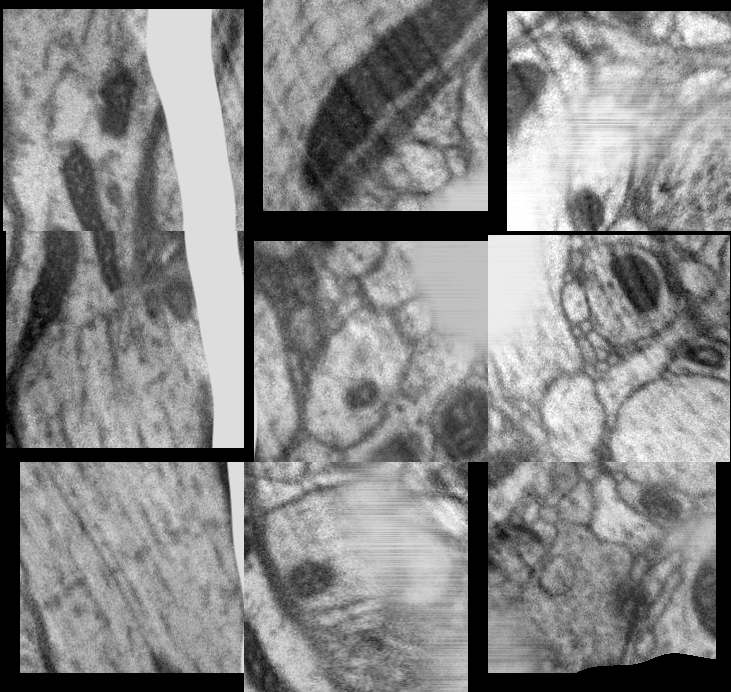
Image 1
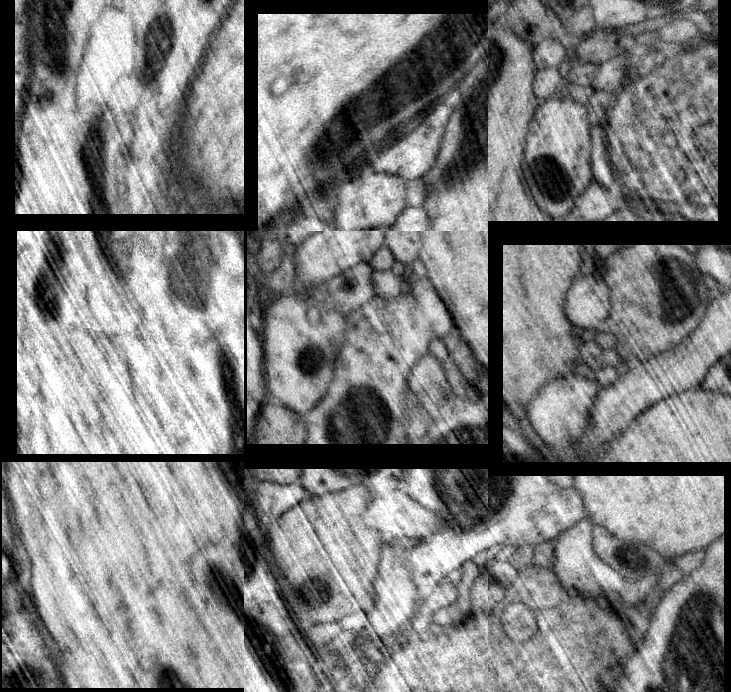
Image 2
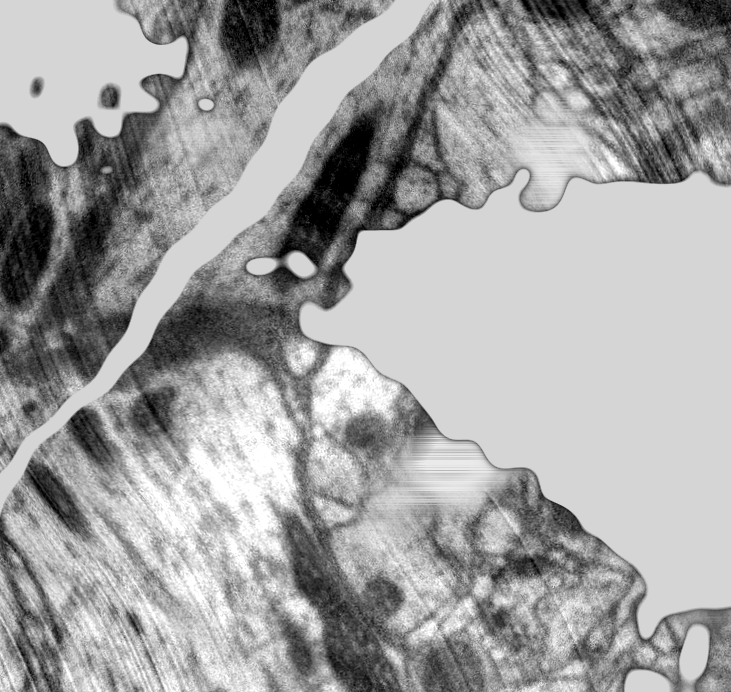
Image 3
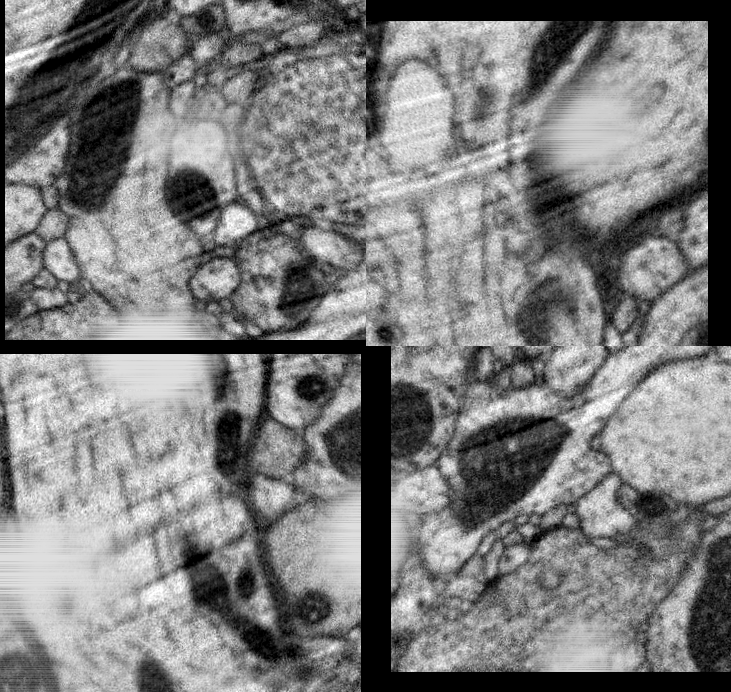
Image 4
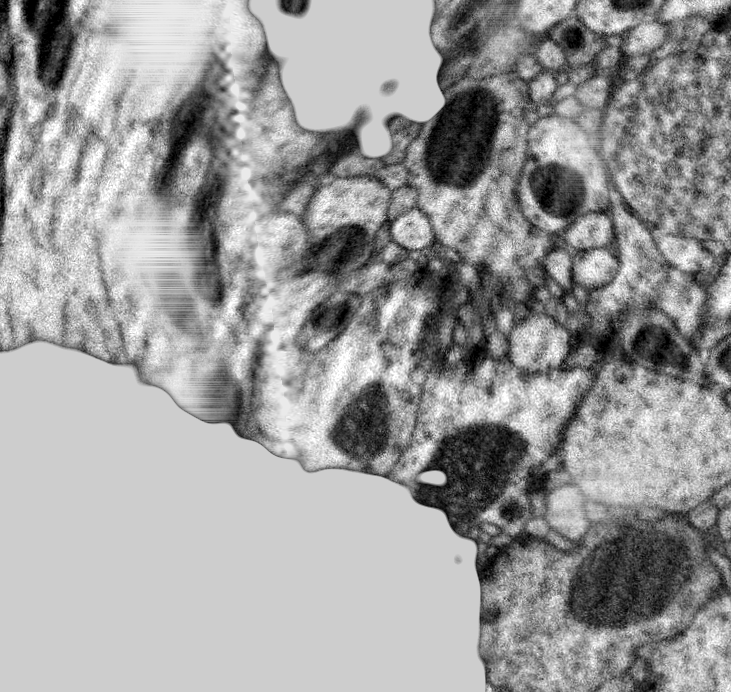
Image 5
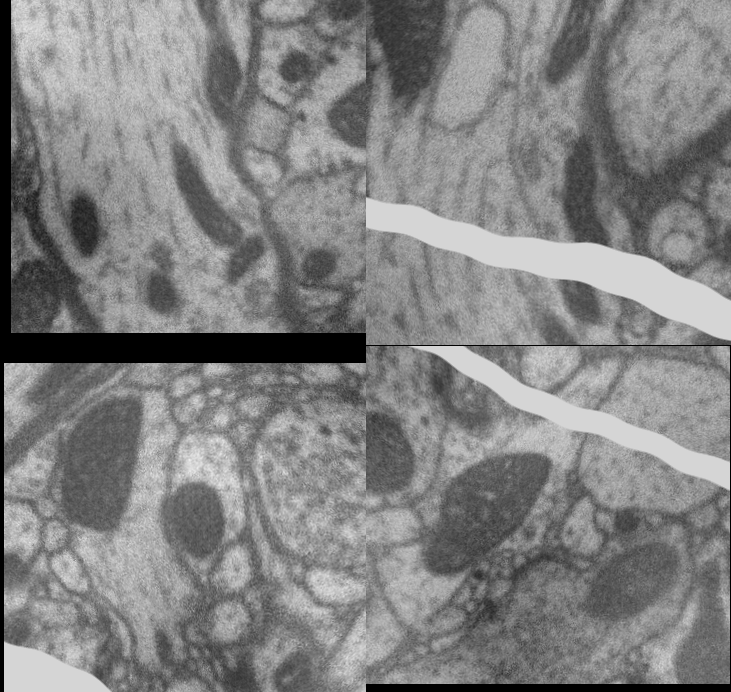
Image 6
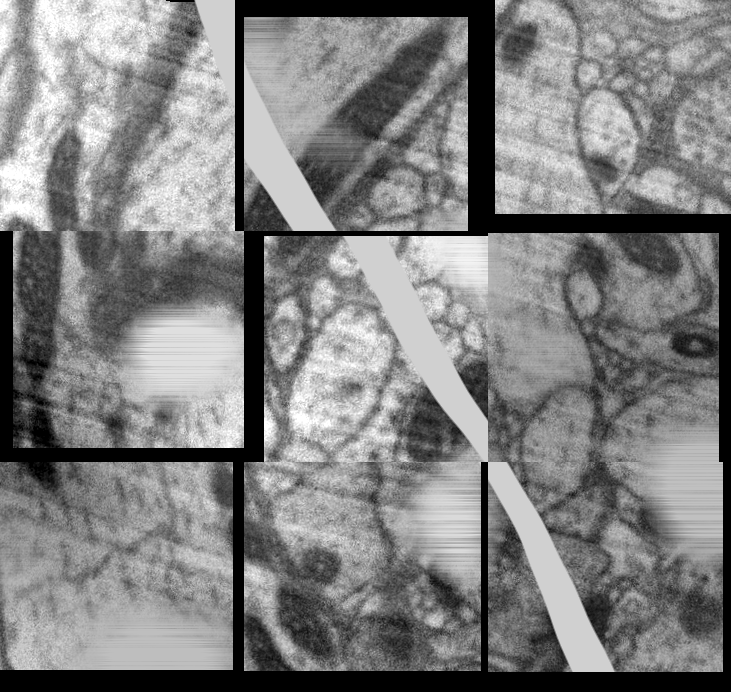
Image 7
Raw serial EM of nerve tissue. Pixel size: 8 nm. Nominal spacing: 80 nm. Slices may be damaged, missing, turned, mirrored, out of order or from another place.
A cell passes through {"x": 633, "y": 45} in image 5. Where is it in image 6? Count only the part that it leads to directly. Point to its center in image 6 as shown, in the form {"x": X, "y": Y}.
{"x": 316, "y": 375}

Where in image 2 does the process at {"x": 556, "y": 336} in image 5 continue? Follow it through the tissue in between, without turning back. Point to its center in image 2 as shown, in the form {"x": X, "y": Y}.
{"x": 559, "y": 411}

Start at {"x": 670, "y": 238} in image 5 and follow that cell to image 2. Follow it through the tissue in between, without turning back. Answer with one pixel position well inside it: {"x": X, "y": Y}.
{"x": 727, "y": 269}

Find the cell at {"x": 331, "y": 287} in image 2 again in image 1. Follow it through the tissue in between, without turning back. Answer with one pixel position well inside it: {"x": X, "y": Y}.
{"x": 416, "y": 319}

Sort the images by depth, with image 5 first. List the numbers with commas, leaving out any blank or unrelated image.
5, 6, 4, 2, 1, 7, 3

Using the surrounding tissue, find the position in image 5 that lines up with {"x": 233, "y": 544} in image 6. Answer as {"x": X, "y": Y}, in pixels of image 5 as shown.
{"x": 594, "y": 210}

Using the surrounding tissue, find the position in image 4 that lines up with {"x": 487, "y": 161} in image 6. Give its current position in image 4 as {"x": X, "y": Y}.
{"x": 459, "y": 214}

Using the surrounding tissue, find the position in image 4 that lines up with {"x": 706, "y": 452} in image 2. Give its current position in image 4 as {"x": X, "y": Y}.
{"x": 712, "y": 415}

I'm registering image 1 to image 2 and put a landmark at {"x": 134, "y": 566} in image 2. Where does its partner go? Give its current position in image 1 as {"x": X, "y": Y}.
{"x": 119, "y": 540}

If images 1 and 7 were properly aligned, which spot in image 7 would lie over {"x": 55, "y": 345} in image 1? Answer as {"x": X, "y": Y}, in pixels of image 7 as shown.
{"x": 63, "y": 362}

